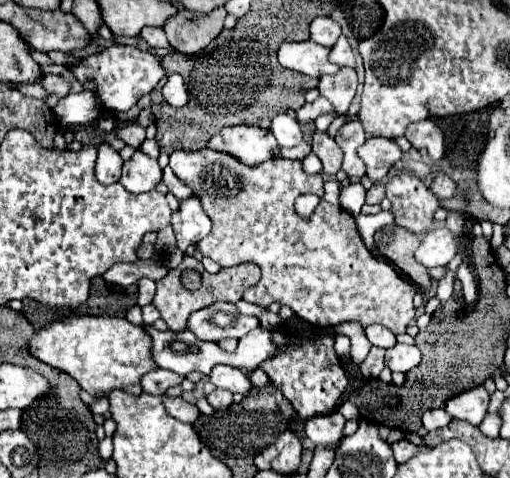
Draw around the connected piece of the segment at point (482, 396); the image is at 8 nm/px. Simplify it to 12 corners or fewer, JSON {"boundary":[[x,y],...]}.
{"boundary":[[484,385],[458,393],[444,409],[478,427],[490,403]]}

